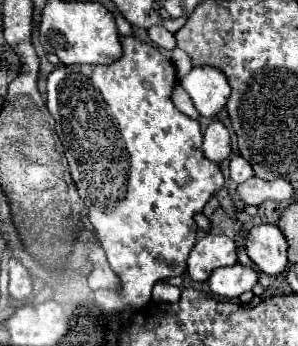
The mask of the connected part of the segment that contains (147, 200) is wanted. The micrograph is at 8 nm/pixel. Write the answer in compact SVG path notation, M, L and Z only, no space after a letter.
M120 36L122 56L108 64L60 66L46 78L46 106L56 120L56 134L64 144L74 184L88 208L88 218L106 252L112 270L120 276L120 290L96 290L94 304L102 314L122 308L142 308L150 302L156 282L182 276L186 258L196 242L198 226L194 214L224 186L218 164L202 154L202 132L198 120L178 112L170 94L178 82L174 64L154 46L134 38Z

